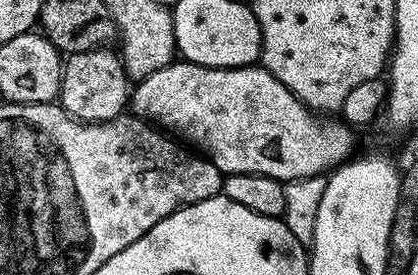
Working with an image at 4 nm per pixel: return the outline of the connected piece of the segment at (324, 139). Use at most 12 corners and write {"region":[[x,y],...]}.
{"region":[[173,60],[130,110],[225,176],[349,161],[351,125],[260,64]]}

